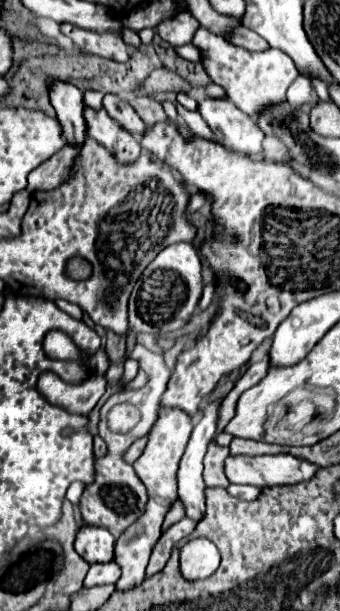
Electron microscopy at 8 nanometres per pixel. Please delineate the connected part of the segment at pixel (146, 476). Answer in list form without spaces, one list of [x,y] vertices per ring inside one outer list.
[[[160,406],[158,410],[158,420],[154,422],[150,434],[148,434],[148,444],[144,448],[144,454],[134,462],[134,470],[138,478],[144,482],[148,490],[148,504],[144,516],[140,516],[138,524],[132,524],[118,540],[116,540],[116,554],[114,560],[122,568],[122,576],[116,582],[118,590],[128,590],[144,580],[144,570],[150,558],[150,552],[158,538],[162,536],[162,522],[170,506],[178,500],[176,494],[176,472],[178,472],[178,462],[184,454],[184,448],[188,444],[192,432],[192,418],[186,416],[184,410],[180,408],[164,408]]]

